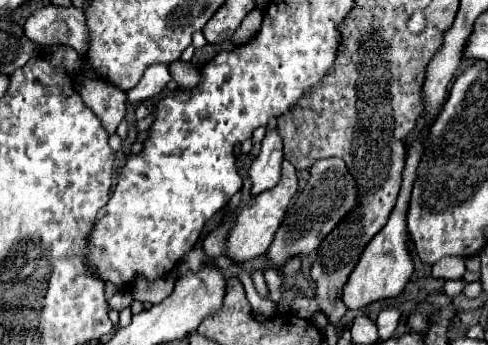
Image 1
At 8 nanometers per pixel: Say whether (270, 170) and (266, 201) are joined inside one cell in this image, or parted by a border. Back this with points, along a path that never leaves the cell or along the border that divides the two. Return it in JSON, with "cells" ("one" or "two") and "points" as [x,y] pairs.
{"cells":"two","points":[[253,197],[255,197],[257,194],[261,194],[261,192],[274,188],[279,183],[282,172],[282,163],[284,159]]}

